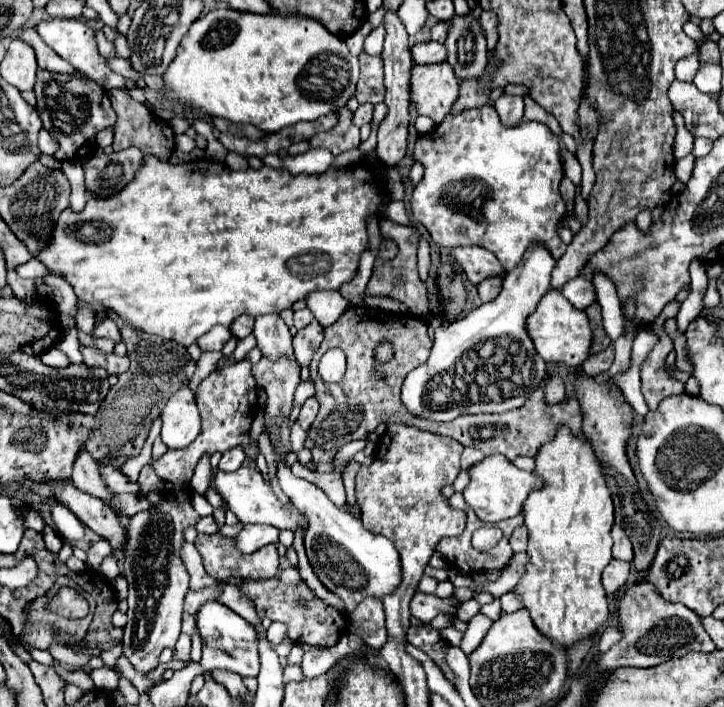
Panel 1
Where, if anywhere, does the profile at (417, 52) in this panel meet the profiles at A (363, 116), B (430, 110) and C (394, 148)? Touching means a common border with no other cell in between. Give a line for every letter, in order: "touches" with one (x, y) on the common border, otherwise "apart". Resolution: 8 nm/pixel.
A: apart
B: touches (429, 63)
C: touches (410, 56)

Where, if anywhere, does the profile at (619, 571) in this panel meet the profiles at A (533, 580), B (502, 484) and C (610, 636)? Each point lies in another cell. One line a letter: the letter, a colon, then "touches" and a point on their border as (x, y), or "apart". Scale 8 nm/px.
A: touches (601, 579)
B: apart
C: apart

